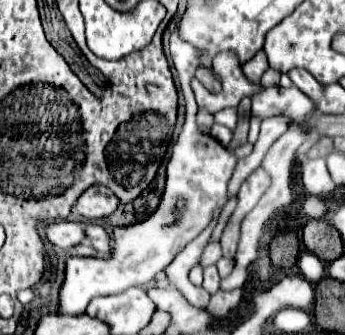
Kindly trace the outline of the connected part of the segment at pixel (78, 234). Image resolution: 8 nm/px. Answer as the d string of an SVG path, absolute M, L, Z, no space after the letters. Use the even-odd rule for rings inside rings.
M59 221L47 227L47 239L61 247L61 249L71 249L79 243L83 243L85 239L85 231L81 223L73 223L73 221Z

